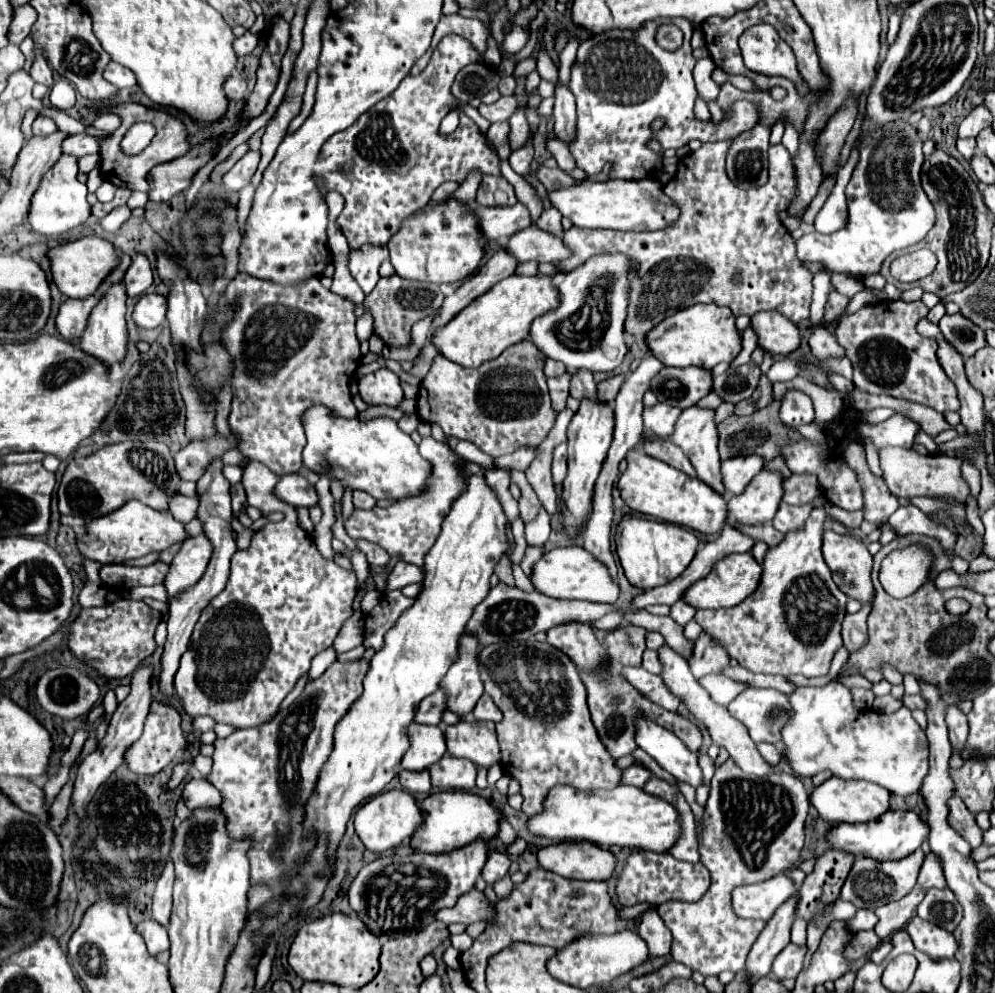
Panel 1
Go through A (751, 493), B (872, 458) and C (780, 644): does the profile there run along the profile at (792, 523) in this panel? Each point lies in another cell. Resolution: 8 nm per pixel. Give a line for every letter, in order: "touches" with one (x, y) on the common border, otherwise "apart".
A: touches (776, 512)
B: apart
C: touches (804, 524)

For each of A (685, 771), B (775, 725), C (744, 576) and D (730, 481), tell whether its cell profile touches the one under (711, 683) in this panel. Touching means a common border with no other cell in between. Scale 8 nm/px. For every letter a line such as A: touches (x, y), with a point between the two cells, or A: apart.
A: apart
B: touches (734, 697)
C: apart
D: apart

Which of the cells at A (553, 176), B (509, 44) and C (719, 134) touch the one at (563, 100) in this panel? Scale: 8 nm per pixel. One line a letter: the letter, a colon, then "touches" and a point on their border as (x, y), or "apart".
A: apart
B: apart
C: touches (575, 113)

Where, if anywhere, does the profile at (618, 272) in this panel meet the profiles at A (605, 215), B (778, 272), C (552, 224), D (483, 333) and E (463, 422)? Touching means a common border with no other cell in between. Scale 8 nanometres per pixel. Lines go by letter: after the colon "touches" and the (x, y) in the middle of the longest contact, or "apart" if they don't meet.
A: apart
B: touches (629, 278)
C: apart
D: touches (545, 312)
E: touches (538, 347)

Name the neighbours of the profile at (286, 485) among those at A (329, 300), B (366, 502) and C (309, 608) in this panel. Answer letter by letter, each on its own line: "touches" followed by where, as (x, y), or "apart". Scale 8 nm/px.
A: touches (289, 473)
B: apart
C: touches (277, 496)

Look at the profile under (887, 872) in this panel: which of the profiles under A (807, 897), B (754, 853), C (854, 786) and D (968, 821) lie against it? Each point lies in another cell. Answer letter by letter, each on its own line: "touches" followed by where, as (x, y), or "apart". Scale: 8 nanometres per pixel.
A: touches (846, 877)
B: apart
C: apart
D: apart

